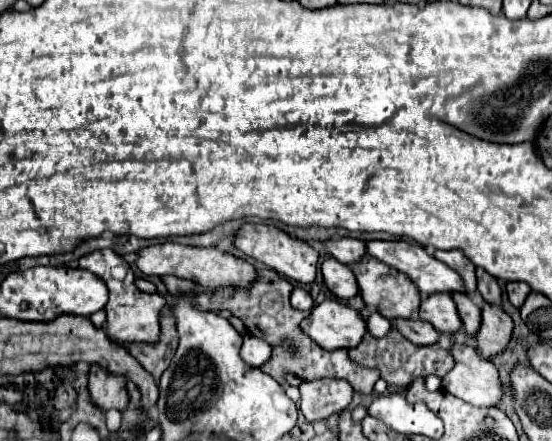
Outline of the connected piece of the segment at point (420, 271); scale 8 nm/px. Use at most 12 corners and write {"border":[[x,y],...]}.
{"border":[[404,240],[368,254],[406,272],[424,296],[466,292],[460,274]]}

